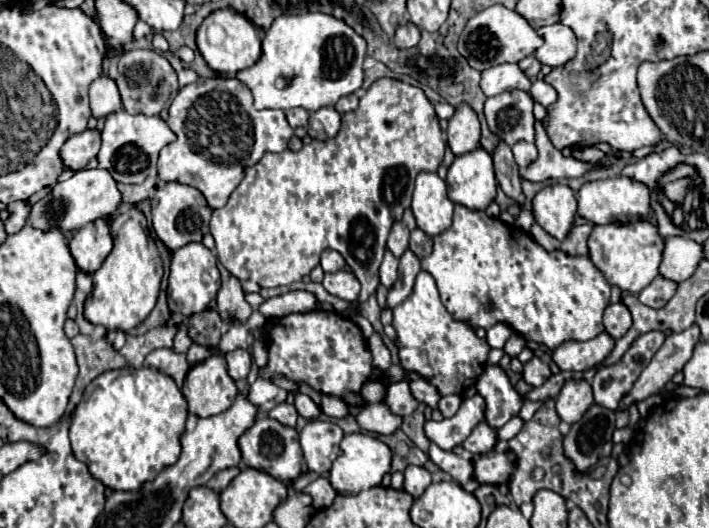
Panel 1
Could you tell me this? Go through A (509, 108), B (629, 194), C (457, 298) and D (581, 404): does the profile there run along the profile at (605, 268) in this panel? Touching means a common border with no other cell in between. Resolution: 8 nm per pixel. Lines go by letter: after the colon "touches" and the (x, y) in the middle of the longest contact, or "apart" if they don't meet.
A: apart
B: touches (619, 223)
C: touches (598, 270)
D: apart

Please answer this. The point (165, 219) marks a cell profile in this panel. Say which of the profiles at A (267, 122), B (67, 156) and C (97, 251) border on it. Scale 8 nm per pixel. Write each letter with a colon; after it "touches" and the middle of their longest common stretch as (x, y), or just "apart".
A: touches (196, 189)
B: apart
C: apart

